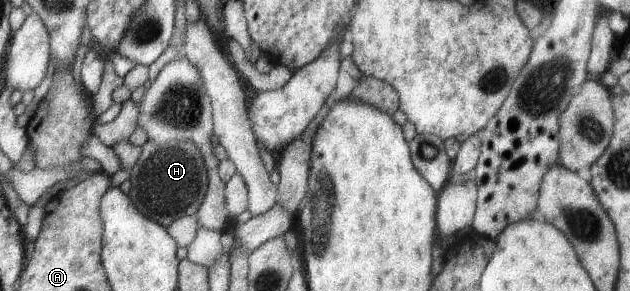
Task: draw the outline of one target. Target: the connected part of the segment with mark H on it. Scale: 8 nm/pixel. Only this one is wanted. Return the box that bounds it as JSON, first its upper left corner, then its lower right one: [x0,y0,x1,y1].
[128,139,208,228]

